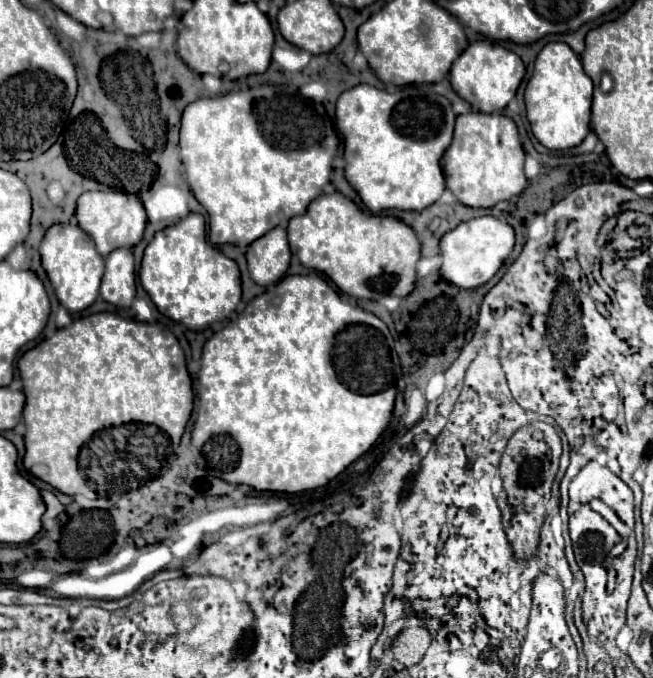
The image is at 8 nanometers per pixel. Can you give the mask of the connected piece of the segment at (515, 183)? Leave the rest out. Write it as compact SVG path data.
M469 112L457 116L455 136L441 158L447 188L459 202L473 208L491 208L523 192L527 178L523 174L525 152L521 148L515 122L499 112Z

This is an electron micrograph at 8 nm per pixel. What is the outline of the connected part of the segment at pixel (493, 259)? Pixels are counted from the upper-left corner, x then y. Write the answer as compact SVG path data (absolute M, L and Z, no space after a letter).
M495 216L471 218L441 236L439 254L443 258L443 264L439 274L445 282L451 282L453 286L459 286L465 290L479 288L499 272L499 268L509 258L513 246L515 246L515 232L507 222Z

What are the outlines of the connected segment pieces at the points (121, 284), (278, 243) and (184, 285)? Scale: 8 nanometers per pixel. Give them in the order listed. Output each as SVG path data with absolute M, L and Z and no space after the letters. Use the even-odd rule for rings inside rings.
M129 248L113 250L105 258L105 274L101 280L101 296L105 302L127 308L135 298L135 264Z
M283 226L273 228L247 248L247 266L253 282L269 286L279 282L289 268L291 252Z
M189 214L177 224L155 234L155 238L145 248L143 262L139 268L139 280L147 294L151 296L157 310L167 318L185 324L189 330L205 330L209 324L229 318L229 314L237 308L241 300L239 268L231 258L227 258L223 252L219 252L207 242L205 218L201 214Z

